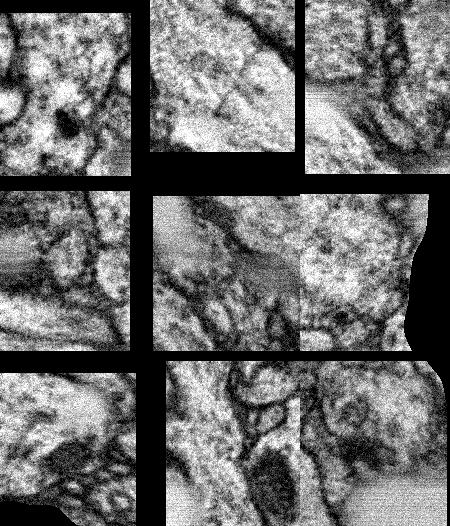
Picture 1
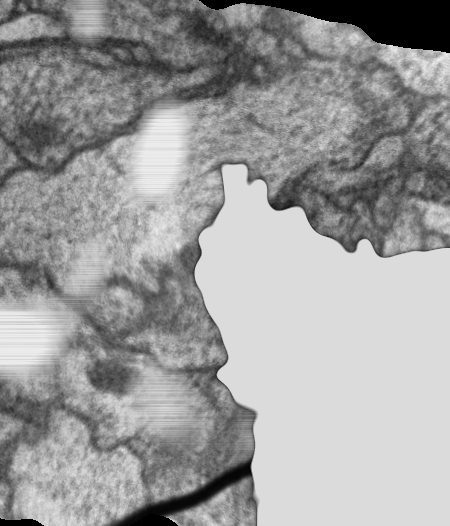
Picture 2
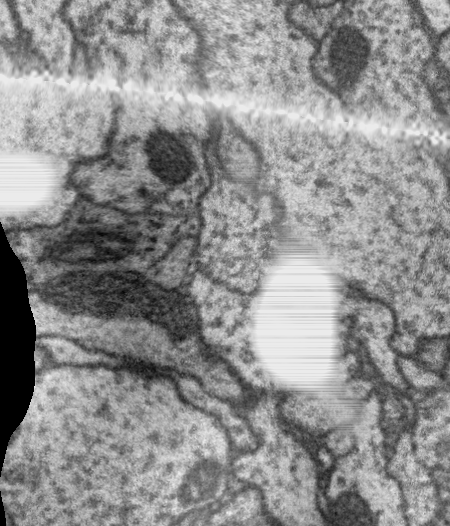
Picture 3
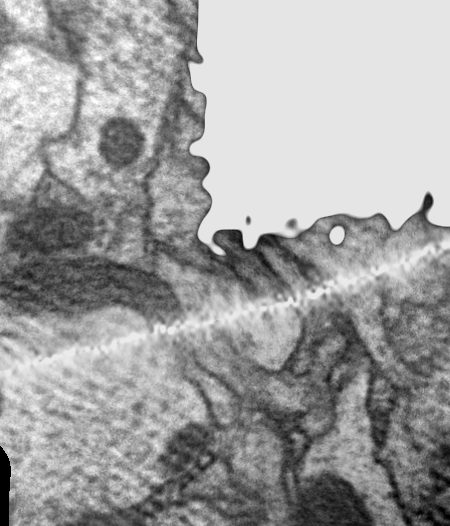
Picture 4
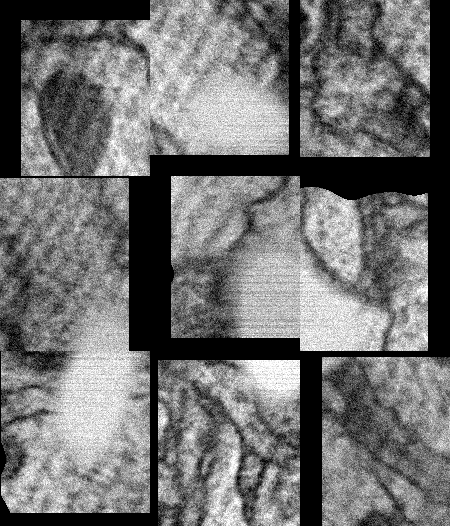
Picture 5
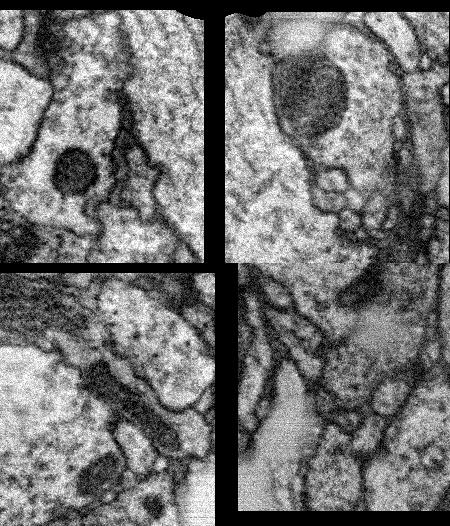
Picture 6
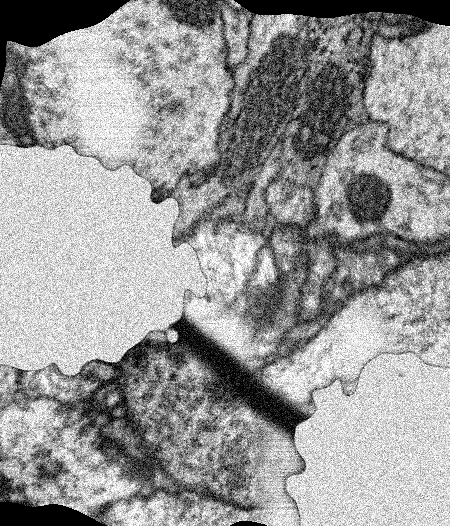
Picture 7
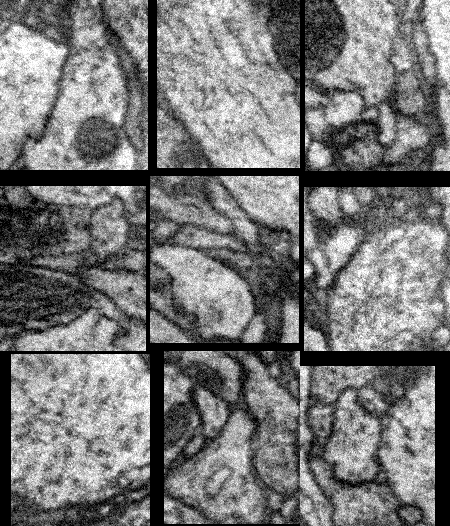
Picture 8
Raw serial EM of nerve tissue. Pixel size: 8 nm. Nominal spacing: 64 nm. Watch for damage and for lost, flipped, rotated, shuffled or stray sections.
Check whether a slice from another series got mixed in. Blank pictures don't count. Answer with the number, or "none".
none

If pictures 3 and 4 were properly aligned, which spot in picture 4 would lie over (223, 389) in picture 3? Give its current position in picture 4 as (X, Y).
(215, 364)

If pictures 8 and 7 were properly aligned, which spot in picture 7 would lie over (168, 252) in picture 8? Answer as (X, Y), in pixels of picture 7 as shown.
(245, 264)

